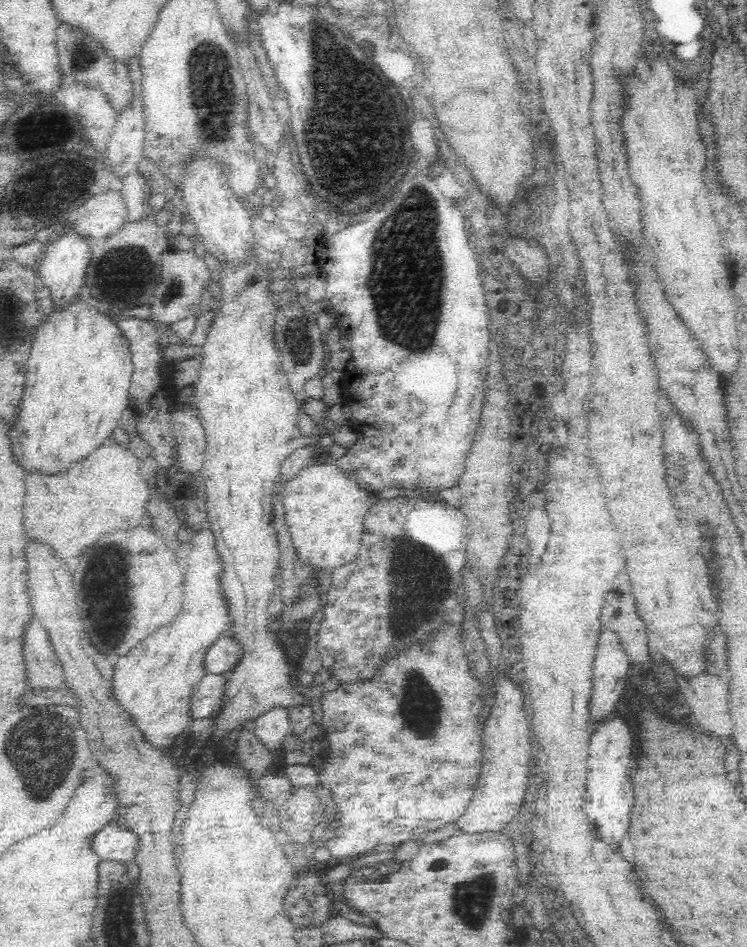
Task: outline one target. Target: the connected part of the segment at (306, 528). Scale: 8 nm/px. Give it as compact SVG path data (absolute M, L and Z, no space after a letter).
M318 463L304 468L298 476L292 477L292 480L286 484L284 494L282 494L282 506L286 514L286 524L292 532L294 546L300 552L302 562L310 562L314 566L307 566L312 572L318 572L320 568L330 568L329 571L337 566L345 565L346 562L352 562L358 554L365 525L365 516L370 512L375 501L375 494L366 486L352 482L346 472L338 464Z

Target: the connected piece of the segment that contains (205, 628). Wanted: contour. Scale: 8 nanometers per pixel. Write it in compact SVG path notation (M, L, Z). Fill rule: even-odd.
M208 521L188 533L192 544L185 563L184 602L180 616L160 626L154 634L122 656L114 670L114 695L130 714L134 724L154 746L168 750L183 742L192 716L190 702L194 688L202 681L204 654L219 636L230 633L233 618L229 599L222 590L224 563L216 546L216 536Z

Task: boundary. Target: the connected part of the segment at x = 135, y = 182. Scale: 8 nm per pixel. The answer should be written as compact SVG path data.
M132 171L122 179L123 198L128 208L127 223L145 220L148 214L147 182L141 171Z

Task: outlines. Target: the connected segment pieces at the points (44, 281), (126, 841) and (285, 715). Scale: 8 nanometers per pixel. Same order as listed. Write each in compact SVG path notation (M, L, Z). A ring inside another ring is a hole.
M70 227L47 246L44 259L35 267L42 292L51 296L55 308L65 305L84 289L84 278L91 262L93 242Z
M116 823L100 830L93 844L94 851L102 860L134 863L138 854L138 835L129 830L119 829Z
M282 706L270 708L251 725L255 729L256 737L275 755L290 732L289 711Z

